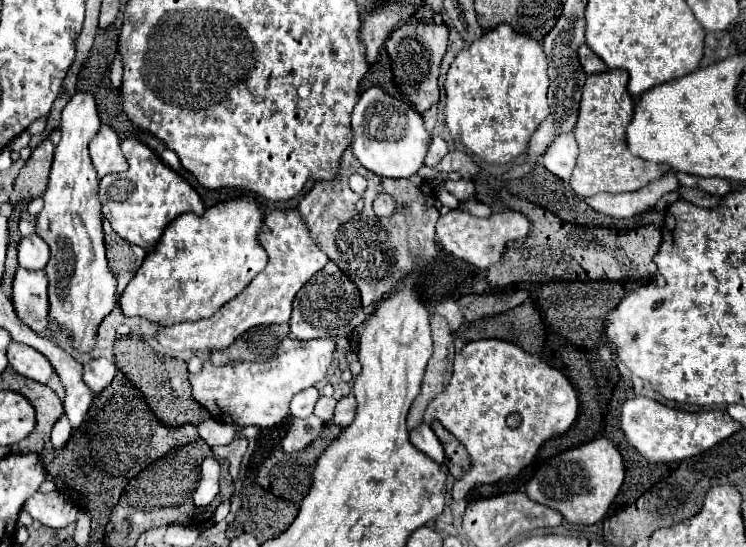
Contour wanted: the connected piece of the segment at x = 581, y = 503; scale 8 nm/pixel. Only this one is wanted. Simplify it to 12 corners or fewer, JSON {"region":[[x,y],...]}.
{"region":[[596,438],[538,468],[526,496],[570,524],[602,520],[624,482]]}

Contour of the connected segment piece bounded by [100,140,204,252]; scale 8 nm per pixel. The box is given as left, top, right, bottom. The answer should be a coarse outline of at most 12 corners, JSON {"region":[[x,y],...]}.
{"region":[[138,140],[100,178],[114,232],[150,252],[198,192]]}

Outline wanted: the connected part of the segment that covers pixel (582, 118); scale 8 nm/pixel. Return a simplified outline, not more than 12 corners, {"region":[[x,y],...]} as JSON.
{"region":[[626,70],[586,78],[570,178],[582,198],[666,174],[626,148]]}

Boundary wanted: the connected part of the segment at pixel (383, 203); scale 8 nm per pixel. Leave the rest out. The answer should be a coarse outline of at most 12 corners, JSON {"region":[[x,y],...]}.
{"region":[[388,194],[375,198],[373,208],[378,216],[389,217],[396,202]]}

